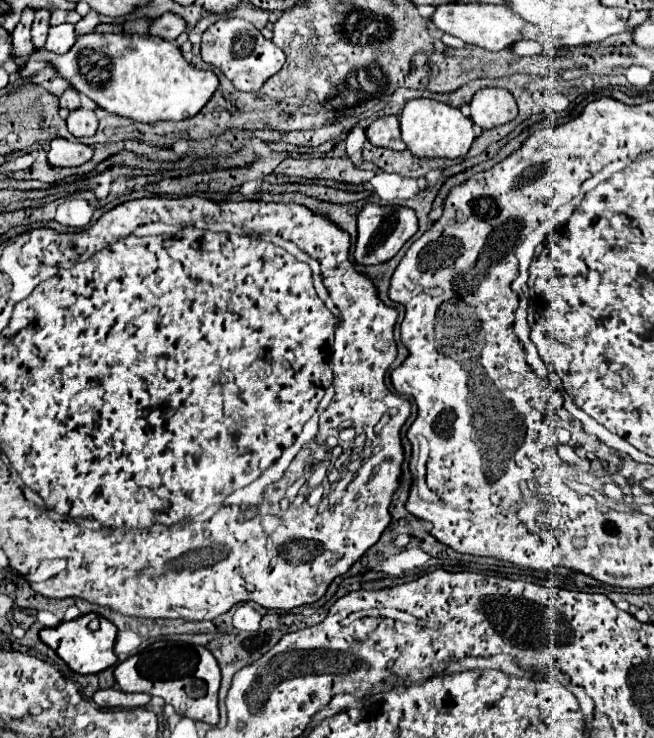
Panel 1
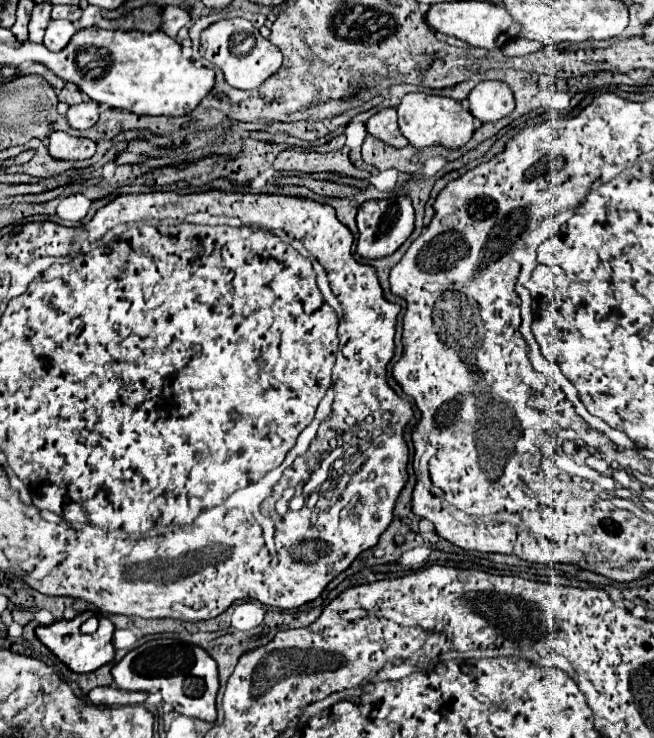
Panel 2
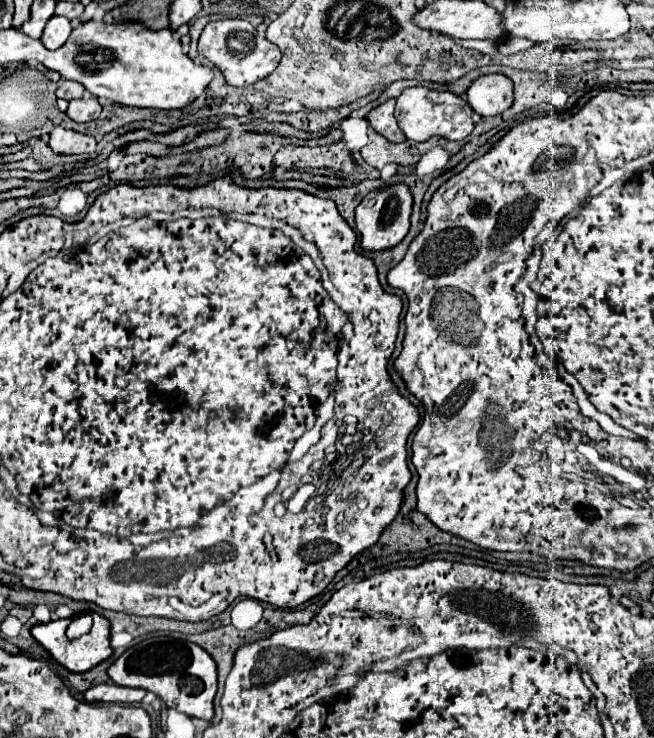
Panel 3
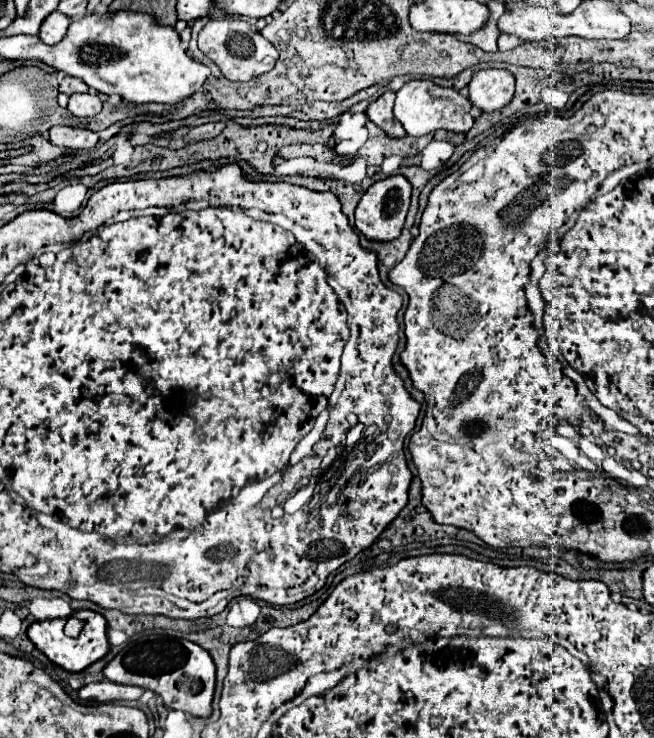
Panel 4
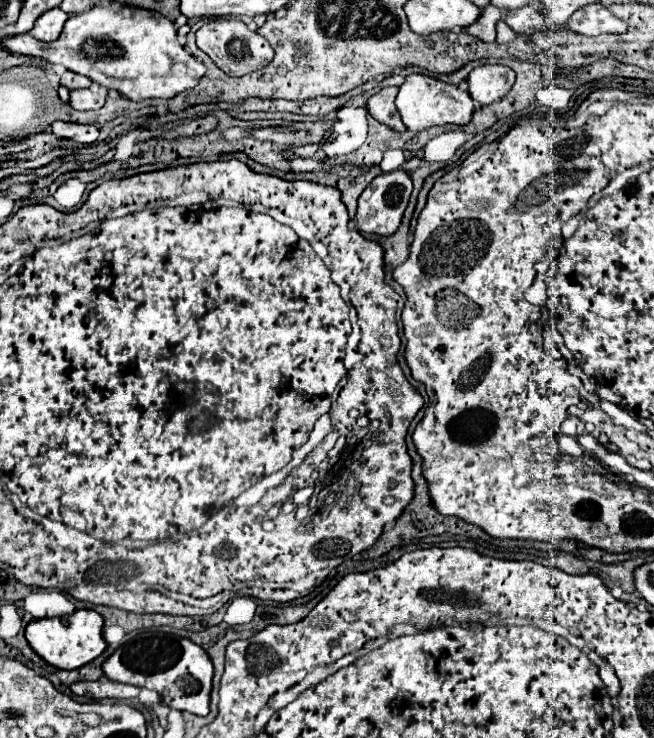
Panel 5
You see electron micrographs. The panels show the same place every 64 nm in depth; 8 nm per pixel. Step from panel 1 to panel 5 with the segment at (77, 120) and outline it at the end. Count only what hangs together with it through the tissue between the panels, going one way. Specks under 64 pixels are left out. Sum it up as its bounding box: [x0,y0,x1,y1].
[70,88,104,110]

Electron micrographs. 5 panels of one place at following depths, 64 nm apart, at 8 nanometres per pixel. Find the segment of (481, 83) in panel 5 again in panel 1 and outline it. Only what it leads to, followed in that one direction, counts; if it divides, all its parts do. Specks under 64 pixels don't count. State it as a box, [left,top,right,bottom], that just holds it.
[470,88,518,130]

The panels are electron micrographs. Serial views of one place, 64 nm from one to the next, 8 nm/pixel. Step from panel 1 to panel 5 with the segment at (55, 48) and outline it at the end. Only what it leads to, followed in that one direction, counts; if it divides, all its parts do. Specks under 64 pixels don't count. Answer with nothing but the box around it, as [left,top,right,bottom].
[30,8,68,42]

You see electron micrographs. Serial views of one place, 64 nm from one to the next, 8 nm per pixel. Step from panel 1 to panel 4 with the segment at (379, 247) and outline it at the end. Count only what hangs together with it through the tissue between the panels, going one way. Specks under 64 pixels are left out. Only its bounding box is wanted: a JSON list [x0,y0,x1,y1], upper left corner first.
[356,176,412,242]

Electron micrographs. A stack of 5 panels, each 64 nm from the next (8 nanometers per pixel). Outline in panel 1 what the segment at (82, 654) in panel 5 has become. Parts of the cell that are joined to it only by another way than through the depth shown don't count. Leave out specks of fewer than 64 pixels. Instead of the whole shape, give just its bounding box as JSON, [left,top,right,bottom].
[40,614,118,674]

